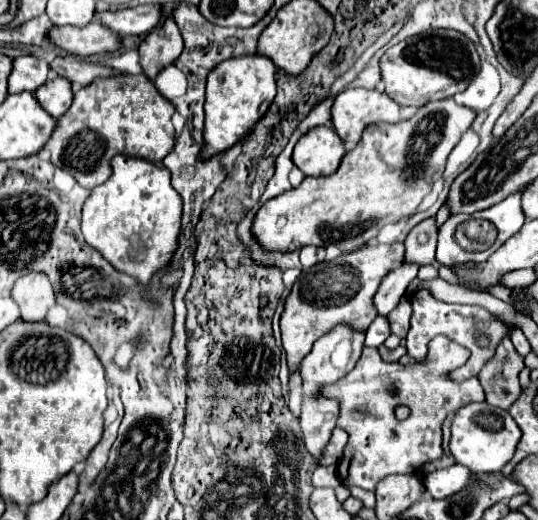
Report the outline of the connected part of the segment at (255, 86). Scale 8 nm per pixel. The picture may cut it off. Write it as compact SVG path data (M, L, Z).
M245 54L223 60L209 72L205 100L205 158L231 148L245 132L251 132L253 124L267 112L277 94L275 82L277 66L263 54Z

